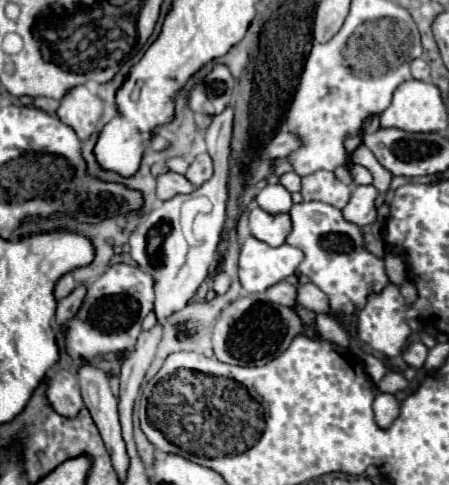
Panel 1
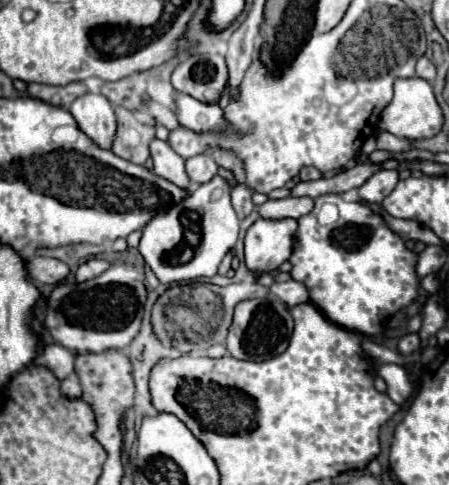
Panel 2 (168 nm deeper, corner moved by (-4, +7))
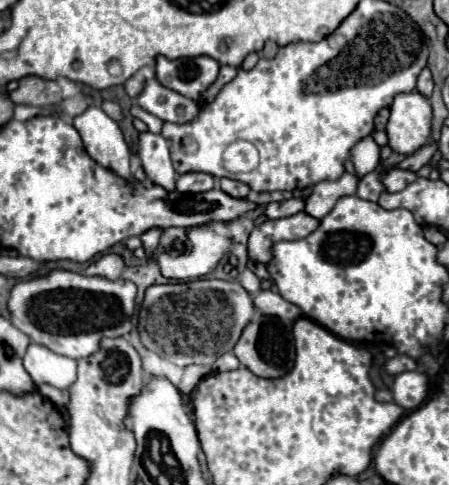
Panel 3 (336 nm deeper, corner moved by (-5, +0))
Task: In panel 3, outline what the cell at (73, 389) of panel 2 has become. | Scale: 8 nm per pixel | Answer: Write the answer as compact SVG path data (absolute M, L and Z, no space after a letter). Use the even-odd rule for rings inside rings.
M38 385L38 391L48 397L52 403L64 407L68 401L70 401L70 395L68 391L62 391L62 389L56 389L56 387L50 387L50 385Z

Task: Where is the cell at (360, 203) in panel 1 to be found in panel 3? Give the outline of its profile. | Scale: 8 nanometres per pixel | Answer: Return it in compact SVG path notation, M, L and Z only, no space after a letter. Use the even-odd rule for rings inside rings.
M392 169L384 175L382 185L388 193L398 193L402 191L406 185L410 185L412 181L416 181L416 173L412 171L402 171L402 169Z

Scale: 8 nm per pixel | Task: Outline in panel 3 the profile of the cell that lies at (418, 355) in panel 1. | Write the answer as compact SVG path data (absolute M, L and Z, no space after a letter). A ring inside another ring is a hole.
M396 355L396 357L392 357L392 359L386 363L386 371L388 371L390 375L398 375L398 373L410 371L410 369L418 369L418 365L416 365L416 361L410 359L408 355Z

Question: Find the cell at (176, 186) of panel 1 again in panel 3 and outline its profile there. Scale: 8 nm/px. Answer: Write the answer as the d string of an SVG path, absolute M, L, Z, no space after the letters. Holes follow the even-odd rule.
M150 131L142 133L138 141L138 155L146 177L152 183L162 185L168 191L176 189L176 169L170 161L168 141L162 135L154 135Z

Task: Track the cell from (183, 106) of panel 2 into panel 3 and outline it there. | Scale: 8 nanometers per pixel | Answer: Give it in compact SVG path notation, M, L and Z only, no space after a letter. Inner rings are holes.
M152 79L144 85L144 91L138 95L136 103L158 119L180 125L190 123L200 113L200 105L196 101L166 89L158 79Z

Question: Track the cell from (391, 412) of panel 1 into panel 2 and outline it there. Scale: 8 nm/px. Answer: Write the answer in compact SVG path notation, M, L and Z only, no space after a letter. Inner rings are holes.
M379 364L377 372L387 382L387 394L391 396L391 400L395 404L403 404L411 396L413 382L411 382L409 374L413 370L399 366L399 364Z

